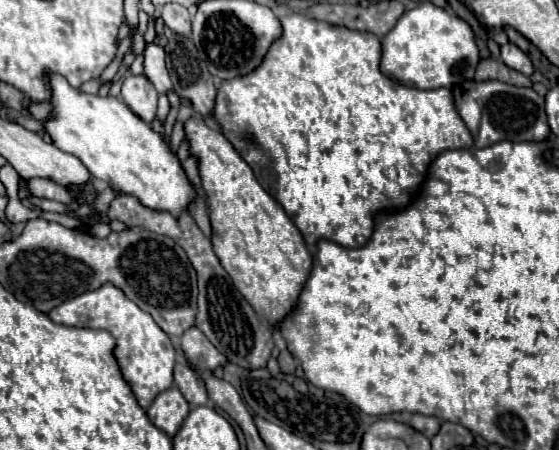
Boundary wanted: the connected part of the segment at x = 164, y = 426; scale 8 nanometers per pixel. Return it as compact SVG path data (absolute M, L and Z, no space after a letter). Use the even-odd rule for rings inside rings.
M171 386L169 390L161 392L153 404L147 408L147 416L149 420L163 432L167 434L175 434L181 426L181 422L187 418L189 414L189 404L185 402L185 396L181 394L181 390L177 390L177 386Z

